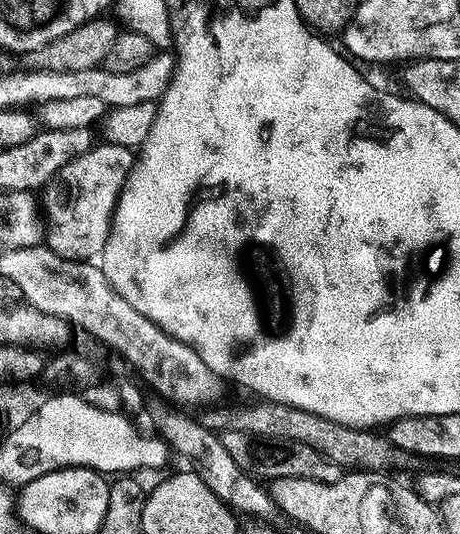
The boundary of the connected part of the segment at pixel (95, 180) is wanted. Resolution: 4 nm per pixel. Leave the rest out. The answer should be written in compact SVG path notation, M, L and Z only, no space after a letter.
M98 142L87 153L75 157L43 188L43 205L47 214L47 245L59 257L64 259L80 259L93 261L100 256L101 250L107 245L109 230L113 228L113 211L121 196L123 185L133 168L135 155L130 148L114 143Z

